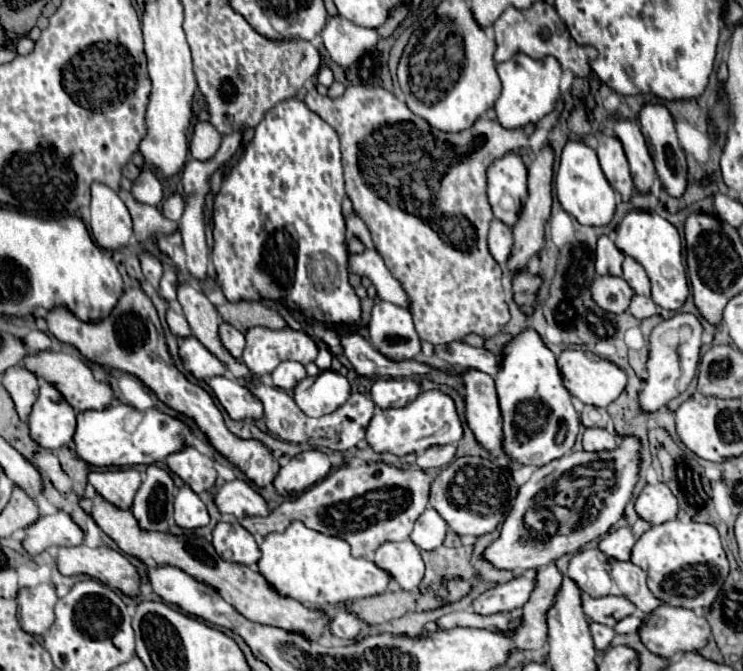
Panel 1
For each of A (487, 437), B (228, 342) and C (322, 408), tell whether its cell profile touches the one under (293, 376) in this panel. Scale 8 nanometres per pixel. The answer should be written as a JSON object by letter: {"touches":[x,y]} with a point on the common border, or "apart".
{"A":"apart","B":"apart","C":{"touches":[298,383]}}

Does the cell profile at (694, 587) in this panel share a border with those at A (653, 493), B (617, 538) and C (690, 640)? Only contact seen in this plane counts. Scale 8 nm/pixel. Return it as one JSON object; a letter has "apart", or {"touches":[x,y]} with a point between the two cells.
{"A":{"touches":[663,522]},"B":{"touches":[632,548]},"C":{"touches":[680,606]}}

